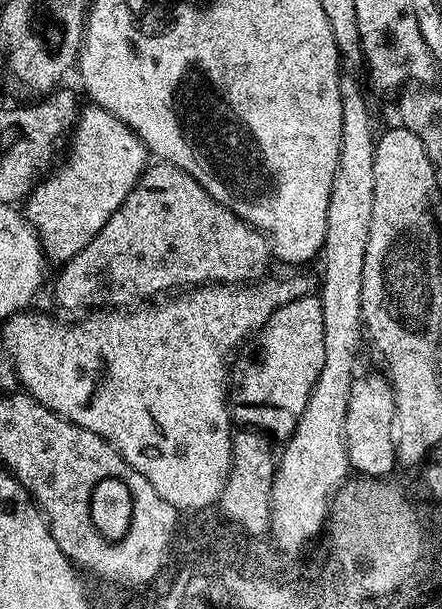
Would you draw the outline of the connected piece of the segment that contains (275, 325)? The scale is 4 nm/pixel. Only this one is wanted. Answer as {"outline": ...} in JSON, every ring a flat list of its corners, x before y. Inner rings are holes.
{"outline":[[307,295,288,302,266,320,265,328,260,333,262,342,258,345,258,361,252,362,243,371,238,386,235,384,232,389,234,404,232,416,235,422,243,421,246,424,243,426,254,431,261,431,271,438,282,437,281,439,286,439,294,432,303,410,306,409,307,402,310,401,314,384,318,381,319,374,322,373,326,348,324,347,324,333,320,333,321,309,321,300,317,296]]}

